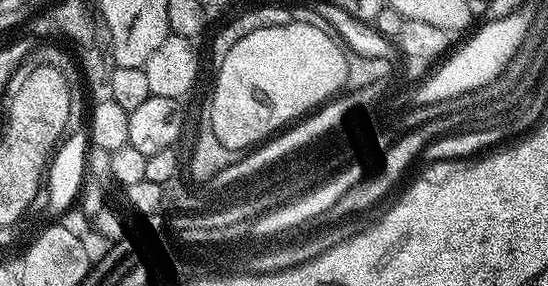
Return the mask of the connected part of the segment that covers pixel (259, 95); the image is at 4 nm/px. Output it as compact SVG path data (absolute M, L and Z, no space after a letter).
M282 24L282 28L258 28L258 32L250 32L250 36L242 36L242 40L238 40L238 44L234 44L234 48L230 48L230 52L226 52L226 56L218 62L220 71L216 74L216 87L213 88L212 99L210 99L214 134L220 134L220 138L224 138L228 146L244 146L244 142L252 142L260 138L260 134L268 134L272 126L280 126L284 118L292 118L296 110L304 110L304 106L311 106L312 102L316 102L316 98L324 98L328 90L338 94L349 81L347 56L349 57L345 47L332 34L313 28L311 24Z

